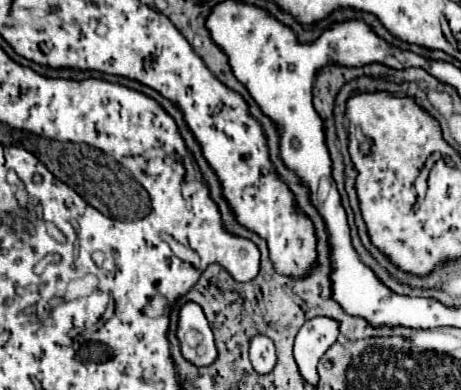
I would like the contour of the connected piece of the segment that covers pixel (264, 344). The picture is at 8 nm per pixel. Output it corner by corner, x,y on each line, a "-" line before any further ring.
255,336
251,340
251,364
257,374
269,374
275,368
275,346
265,336

